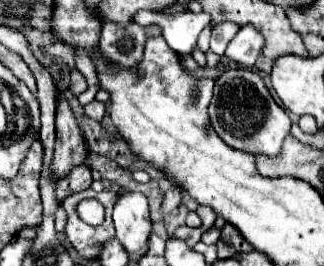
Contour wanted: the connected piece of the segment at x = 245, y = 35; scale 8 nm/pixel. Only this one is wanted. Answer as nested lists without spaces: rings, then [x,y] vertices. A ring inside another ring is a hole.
[[[242,25],[234,39],[228,43],[224,57],[238,63],[240,67],[254,67],[254,61],[260,55],[262,45],[264,37],[252,25]]]

